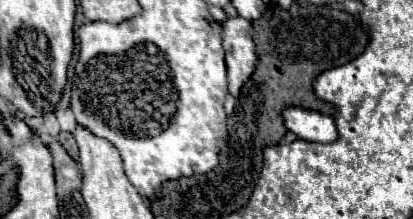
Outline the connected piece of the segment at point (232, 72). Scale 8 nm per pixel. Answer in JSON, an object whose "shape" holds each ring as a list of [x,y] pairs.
{"shape":[[[229,18],[223,22],[223,48],[227,62],[229,94],[239,98],[241,88],[257,68],[257,52],[251,38],[251,22],[245,18]]]}

